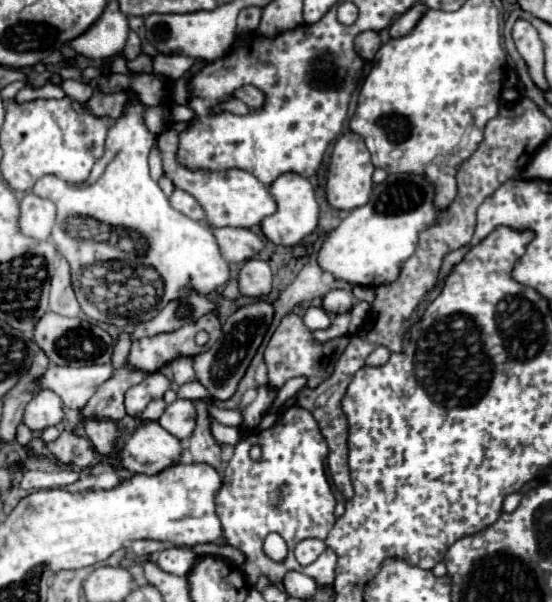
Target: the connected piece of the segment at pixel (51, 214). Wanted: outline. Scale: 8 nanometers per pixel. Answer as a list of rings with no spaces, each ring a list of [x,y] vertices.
[[[28,192],[20,202],[20,230],[36,240],[48,240],[56,222],[56,206]]]

